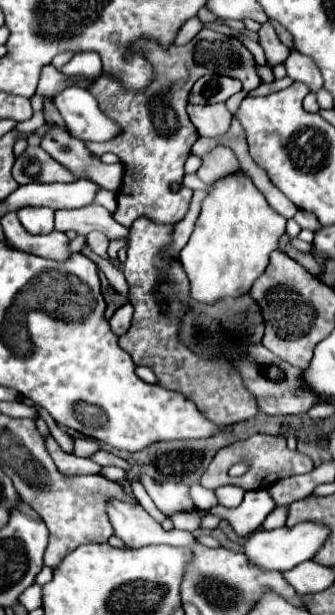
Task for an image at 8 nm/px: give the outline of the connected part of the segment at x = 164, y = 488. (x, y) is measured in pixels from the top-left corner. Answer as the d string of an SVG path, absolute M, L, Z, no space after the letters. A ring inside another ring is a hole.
M142 475L140 481L146 487L152 501L156 503L156 507L168 517L196 507L194 501L190 499L190 487L186 487L182 483L170 483L170 481L160 483L160 481L154 481L148 475Z

